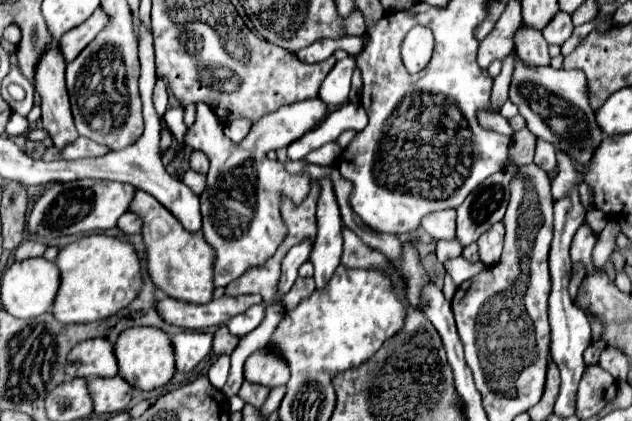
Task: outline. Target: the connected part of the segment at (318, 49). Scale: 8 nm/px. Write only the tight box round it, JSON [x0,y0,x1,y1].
[296,39,342,63]

